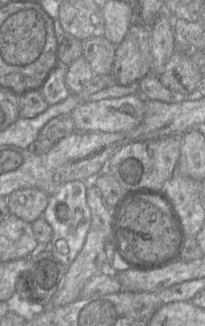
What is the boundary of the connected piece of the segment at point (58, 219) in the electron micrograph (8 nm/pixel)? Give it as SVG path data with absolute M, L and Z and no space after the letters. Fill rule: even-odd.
M70 181L63 184L49 196L48 205L42 215L53 230L48 249L53 257L64 266L69 266L75 260L85 243L88 231L91 229L91 212L86 199L87 188L87 181ZM59 239L63 239L68 247L66 255L61 254L56 248L56 242Z

